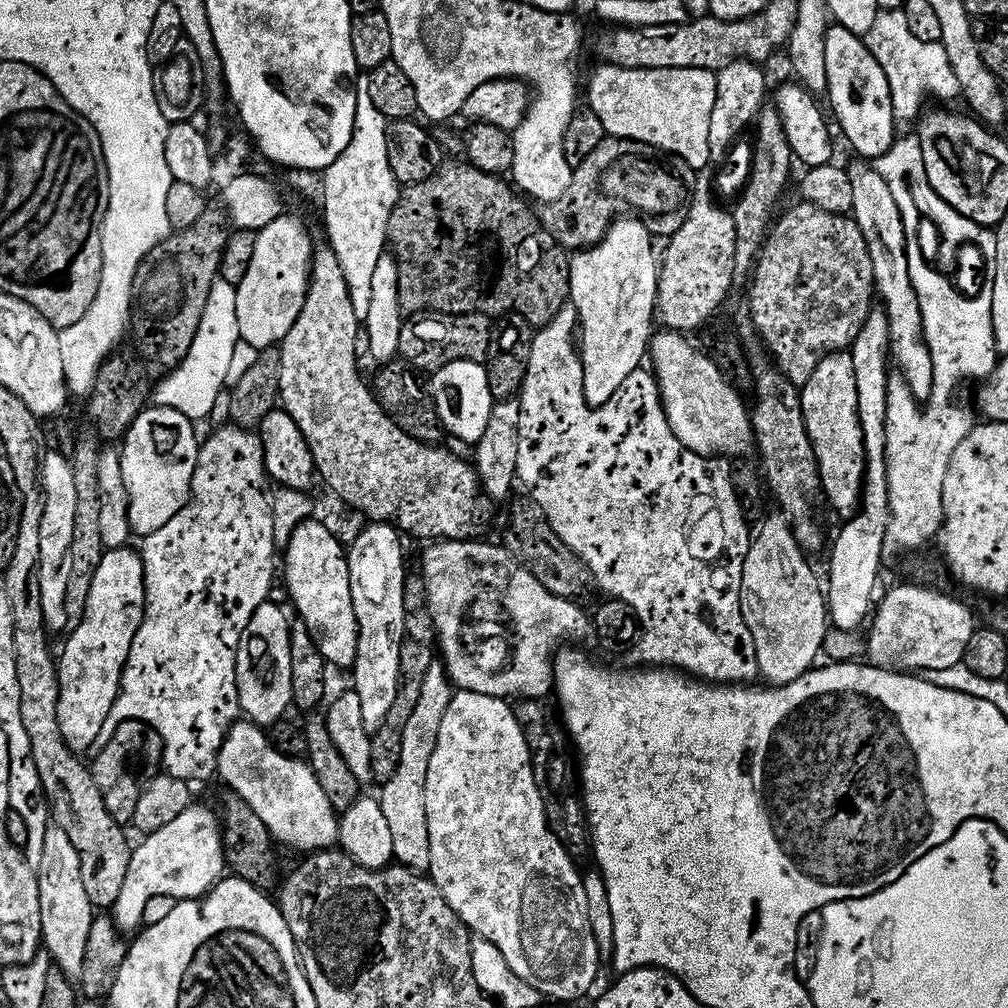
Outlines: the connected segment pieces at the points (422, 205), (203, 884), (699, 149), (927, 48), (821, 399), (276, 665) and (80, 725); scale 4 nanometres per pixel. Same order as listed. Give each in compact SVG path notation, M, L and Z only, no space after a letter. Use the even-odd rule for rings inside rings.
M448 162L439 167L432 177L426 178L425 181L418 182L416 185L405 187L401 191L400 200L390 214L388 242L398 264L398 302L405 317L416 318L421 314L469 316L475 312L479 316L489 318L513 315L526 318L526 322L532 325L533 329L539 330L545 328L569 303L572 295L572 281L569 265L560 257L561 249L554 243L553 237L546 231L545 225L540 223L539 215L528 209L529 201L517 195L511 183L508 185L503 184L504 182L501 177L483 173L482 170L478 170L468 162L462 162L462 164L449 164Z
M188 808L178 814L170 826L162 826L162 830L145 835L141 840L144 841L137 843L132 853L130 870L126 870L122 894L118 894L118 902L110 910L111 919L124 934L141 931L146 902L150 902L150 898L169 896L178 902L200 900L220 883L226 872L222 820L208 808Z
M607 62L588 80L587 107L602 121L609 137L617 136L620 142L643 144L649 150L657 148L669 152L681 165L693 170L704 170L712 164L710 158L710 118L717 97L717 73L708 70L638 70L619 68Z
M881 11L867 34L866 43L889 83L892 110L897 121L915 121L925 111L924 99L928 95L936 100L952 100L961 95L960 83L944 47L918 42L918 38L910 34L910 26L906 26L903 11Z
M851 351L836 352L821 362L818 370L814 370L810 382L802 386L800 409L820 467L820 487L823 495L827 503L828 500L832 503L832 508L838 515L851 518L860 510L860 498L864 495L866 462Z
M275 602L263 604L244 631L236 651L236 685L241 713L257 726L273 726L289 715L292 702L290 674L290 619Z
M125 546L113 551L105 551L102 562L94 574L94 586L90 586L90 598L86 602L86 614L79 624L71 629L72 637L64 644L64 653L58 656L60 673L60 697L58 698L58 726L62 726L62 738L70 751L86 754L102 734L106 718L120 693L120 683L124 677L124 667L130 658L134 638L144 621L144 607L148 604L144 589L144 562L139 551L131 552Z

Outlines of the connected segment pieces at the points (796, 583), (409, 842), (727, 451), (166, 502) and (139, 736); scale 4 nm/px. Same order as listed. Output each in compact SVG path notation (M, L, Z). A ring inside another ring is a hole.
M775 514L776 516L768 516L764 520L764 525L760 529L755 529L752 537L752 545L746 554L746 562L742 570L742 594L740 595L740 605L742 606L742 614L744 615L744 625L750 630L752 641L754 642L754 650L758 660L758 670L760 671L759 679L768 686L783 686L794 682L798 678L802 678L813 668L817 667L819 656L824 652L824 639L830 635L830 617L828 614L828 602L826 599L825 589L816 581L816 576L812 573L812 568L808 565L809 557L805 554L800 544L792 534L792 527L783 515Z
M433 662L426 670L426 682L422 682L422 690L418 694L418 706L414 706L414 714L410 714L410 720L404 724L402 730L402 758L398 758L398 770L394 770L390 779L383 781L381 788L384 789L378 792L382 814L386 814L386 822L394 838L395 863L417 874L428 874L432 870L430 822L426 822L426 774L430 774L430 758L434 758L434 746L438 746L438 734L442 731L442 718L446 718L446 710L450 710L453 695L454 685L449 680L443 663Z
M660 330L652 337L652 343L650 345L650 365L651 371L654 373L659 385L660 385L660 400L664 404L664 413L668 419L668 425L670 430L678 438L678 442L682 442L684 448L689 448L695 456L703 456L705 458L725 458L724 456L740 456L736 458L748 458L748 455L753 455L754 452L754 437L752 434L752 417L750 415L749 405L744 405L745 400L741 393L737 392L732 386L731 380L727 380L724 375L718 370L718 366L713 362L711 355L699 352L692 344L687 344L683 335L675 332L669 332L667 330Z
M151 407L136 416L120 448L123 480L129 496L128 524L140 538L166 526L190 501L201 449L193 421L168 407Z
M128 720L116 727L107 746L91 761L90 771L98 790L110 810L110 818L121 826L131 825L134 810L138 810L138 798L156 776L161 775L164 762L164 743L149 724L140 720Z

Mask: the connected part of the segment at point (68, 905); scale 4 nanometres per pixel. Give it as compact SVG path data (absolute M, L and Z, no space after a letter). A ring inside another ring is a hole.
M59 826L47 829L38 875L43 951L62 975L73 982L79 981L86 962L86 942L90 942L94 909L86 894L86 886L82 886L82 864L78 862L78 852Z

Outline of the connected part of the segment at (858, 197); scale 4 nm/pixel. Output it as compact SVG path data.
M871 167L852 168L850 185L853 192L853 208L851 215L860 227L864 242L868 247L870 262L876 280L875 295L880 296L882 307L888 315L888 338L890 341L890 356L900 367L908 388L920 399L927 402L934 386L934 364L930 358L928 344L924 341L924 323L922 310L916 297L916 291L908 269L908 236L904 233L904 216L900 213L897 198Z

